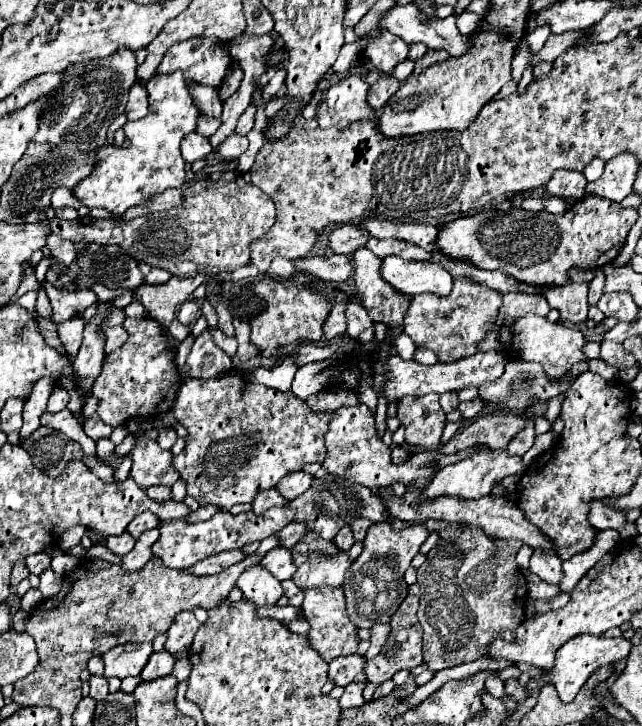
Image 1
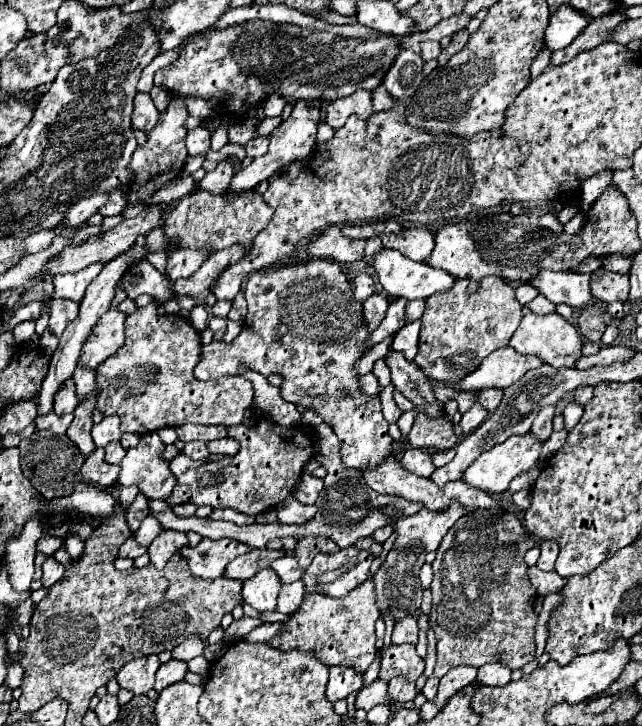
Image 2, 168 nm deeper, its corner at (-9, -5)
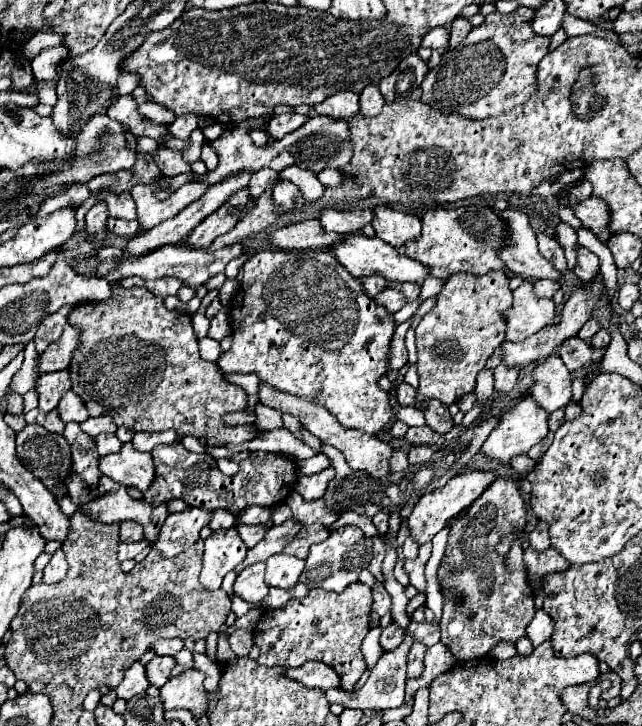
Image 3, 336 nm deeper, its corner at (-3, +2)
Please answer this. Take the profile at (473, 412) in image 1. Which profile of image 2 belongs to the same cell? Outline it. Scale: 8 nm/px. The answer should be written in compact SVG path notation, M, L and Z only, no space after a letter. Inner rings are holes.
M485 388L485 390L479 394L477 400L479 400L481 404L485 404L485 408L487 408L489 412L493 412L493 410L499 406L501 398L503 398L503 388Z

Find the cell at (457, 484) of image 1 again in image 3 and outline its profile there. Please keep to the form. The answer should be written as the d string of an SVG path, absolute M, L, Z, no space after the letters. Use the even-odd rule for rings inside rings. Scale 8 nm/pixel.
M527 397L523 401L517 403L515 409L511 409L499 423L497 429L491 431L491 435L487 437L487 441L483 443L481 447L481 453L489 459L495 459L499 461L501 465L509 465L509 461L515 457L515 455L525 455L533 445L537 445L545 435L547 435L547 415L541 407L537 407L537 403Z

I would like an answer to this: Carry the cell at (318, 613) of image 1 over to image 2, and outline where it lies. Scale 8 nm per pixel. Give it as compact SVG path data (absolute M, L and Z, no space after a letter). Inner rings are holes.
M365 580L365 584L349 592L345 598L305 594L305 600L299 606L299 610L287 622L281 622L283 630L281 634L269 640L269 646L281 652L289 652L289 650L313 652L313 656L325 666L341 664L365 674L377 654L377 646L375 646L377 638L373 626L379 616L381 610L377 608L373 580Z

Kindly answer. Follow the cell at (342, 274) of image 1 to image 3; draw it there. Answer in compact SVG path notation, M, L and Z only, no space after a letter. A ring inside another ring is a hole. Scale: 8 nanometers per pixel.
M377 275L361 277L361 283L363 283L363 291L367 293L367 297L375 297L381 289L387 287L387 281L383 277L377 277Z

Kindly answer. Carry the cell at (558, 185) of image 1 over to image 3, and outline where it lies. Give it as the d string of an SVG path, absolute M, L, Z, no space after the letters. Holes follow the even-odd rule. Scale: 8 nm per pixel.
M559 221L557 229L555 229L555 235L565 251L565 257L567 257L567 265L573 269L575 267L575 259L577 259L577 233L575 229L565 223L565 221Z

